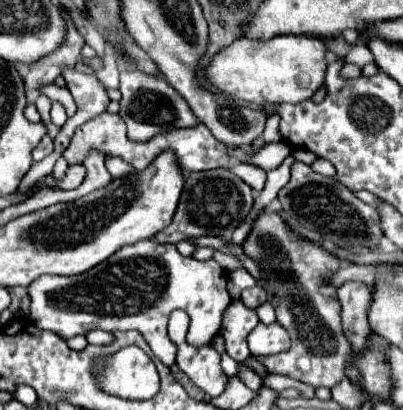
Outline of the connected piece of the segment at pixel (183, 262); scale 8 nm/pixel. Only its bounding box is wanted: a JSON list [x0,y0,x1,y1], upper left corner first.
[28,240,230,366]

